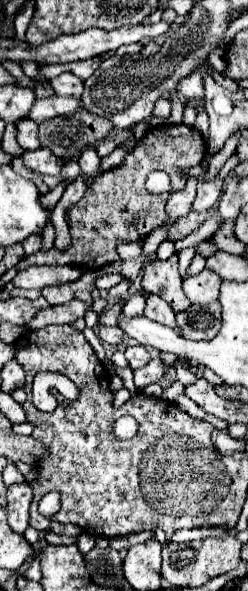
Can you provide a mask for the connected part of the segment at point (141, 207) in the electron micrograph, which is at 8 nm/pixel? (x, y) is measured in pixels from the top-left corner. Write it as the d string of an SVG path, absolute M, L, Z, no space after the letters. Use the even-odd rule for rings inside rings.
M163 124L159 128L149 128L147 138L143 144L139 144L127 158L113 170L103 172L95 176L91 182L87 182L85 196L69 208L69 230L71 230L71 246L67 250L51 248L51 250L39 250L33 256L25 256L17 268L23 270L27 266L41 266L41 264L69 264L83 270L101 270L103 266L117 262L117 246L123 242L131 242L143 236L149 236L157 224L153 220L165 222L165 204L169 194L151 194L145 188L147 174L153 170L165 170L171 176L171 186L175 190L185 188L187 178L183 176L191 166L197 166L205 158L205 140L201 132L197 132L191 126L185 124Z

